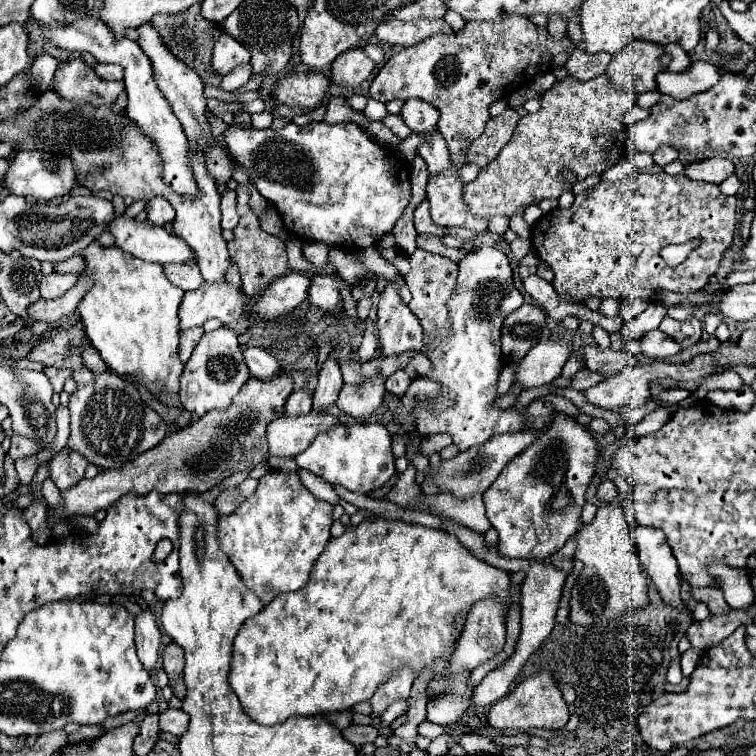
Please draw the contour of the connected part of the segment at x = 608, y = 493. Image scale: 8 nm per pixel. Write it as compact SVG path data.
M604 478L604 480L602 480L602 484L598 486L596 498L598 498L600 502L612 502L616 496L618 496L618 490L616 490L614 482L612 482L612 480L608 480L608 478Z

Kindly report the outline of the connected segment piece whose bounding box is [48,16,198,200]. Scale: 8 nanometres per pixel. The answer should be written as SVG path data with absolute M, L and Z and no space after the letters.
M84 16L76 20L74 24L60 26L56 30L50 30L48 40L62 48L62 50L78 50L78 52L90 52L98 62L114 62L124 68L124 84L126 84L126 94L128 94L128 106L126 114L130 120L138 124L142 134L146 134L158 148L162 162L164 162L164 182L178 194L182 194L186 200L196 198L198 194L198 184L194 180L190 160L188 160L188 138L178 122L178 118L172 114L168 100L156 90L154 74L152 74L152 64L148 62L148 56L142 52L140 44L128 38L118 40L114 32L96 16Z

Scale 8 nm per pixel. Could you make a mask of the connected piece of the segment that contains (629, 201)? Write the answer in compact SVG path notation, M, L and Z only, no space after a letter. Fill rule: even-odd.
M638 172L638 174L630 174L626 176L624 180L620 182L598 182L594 188L582 192L576 196L574 200L574 206L562 210L562 208L556 208L548 214L544 214L534 226L532 226L532 246L538 254L540 260L546 260L546 264L554 270L554 282L552 286L558 290L558 296L564 300L564 302L582 302L590 296L596 296L596 298L616 298L616 300L634 300L634 298L642 298L646 302L654 302L654 292L656 290L670 290L670 292L682 292L682 294L688 294L688 292L694 292L694 290L700 290L704 288L708 282L710 282L710 276L714 276L720 268L720 262L726 254L726 250L732 246L732 240L734 240L734 230L736 230L736 197L724 195L719 185L708 182L690 180L684 173L676 174L675 176L666 174L666 172L658 172L658 174L648 174L648 172ZM698 238L700 240L700 246L696 250L692 250L688 254L688 258L670 268L664 264L664 260L658 256L658 252L668 246L668 244L680 244L680 242L690 242Z

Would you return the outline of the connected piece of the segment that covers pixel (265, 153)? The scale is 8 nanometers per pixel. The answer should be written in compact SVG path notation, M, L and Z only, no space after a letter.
M290 122L280 130L228 126L224 142L228 154L248 172L256 190L276 206L286 230L308 242L346 244L356 248L372 246L394 228L411 199L409 165L396 155L391 154L390 158L387 150L354 122L312 122L312 126L296 126Z

